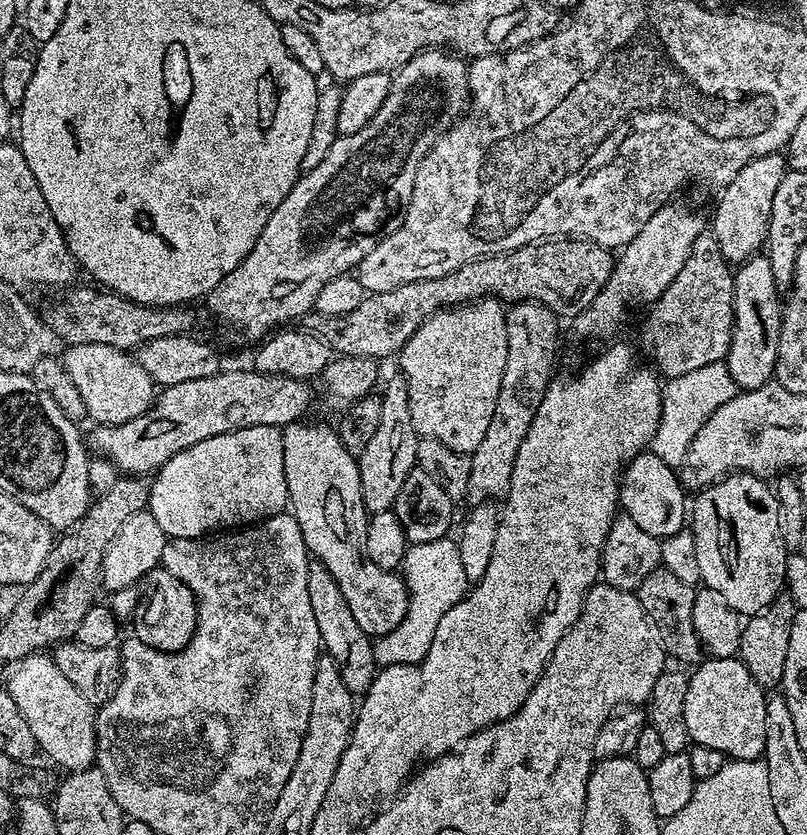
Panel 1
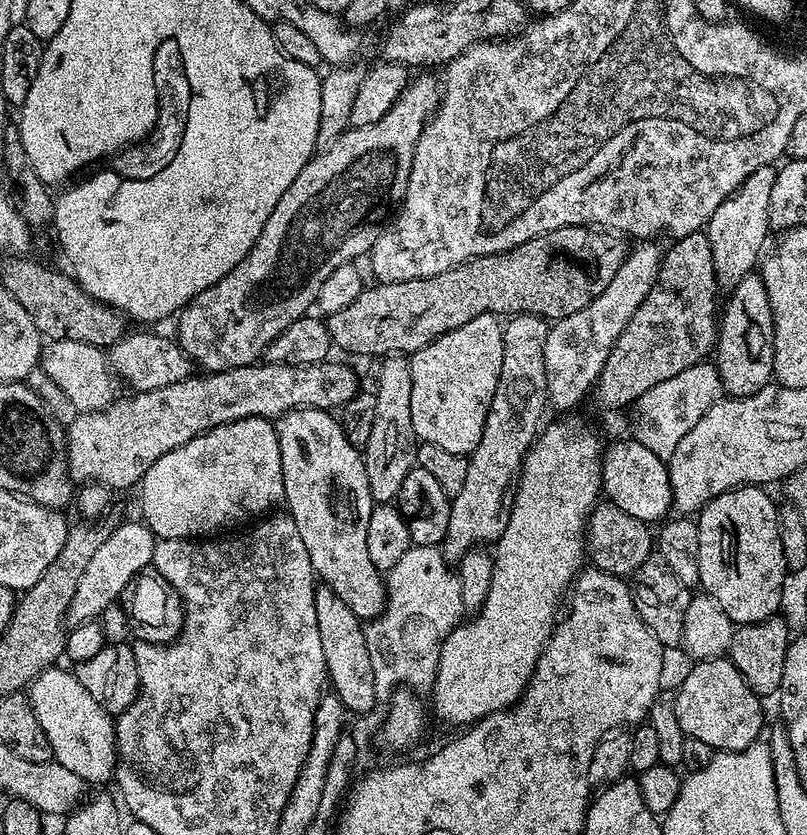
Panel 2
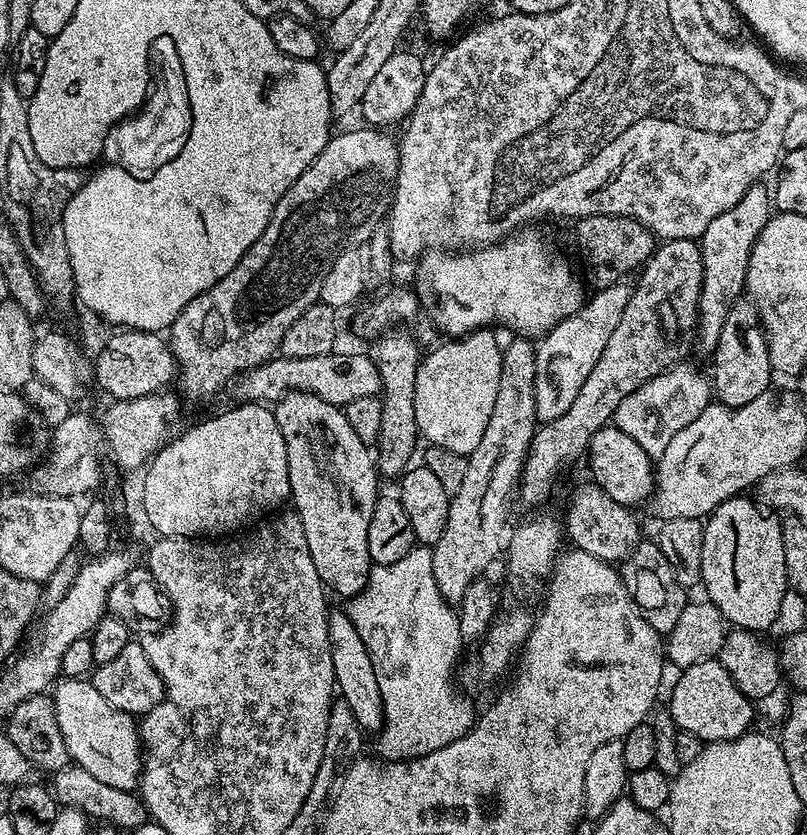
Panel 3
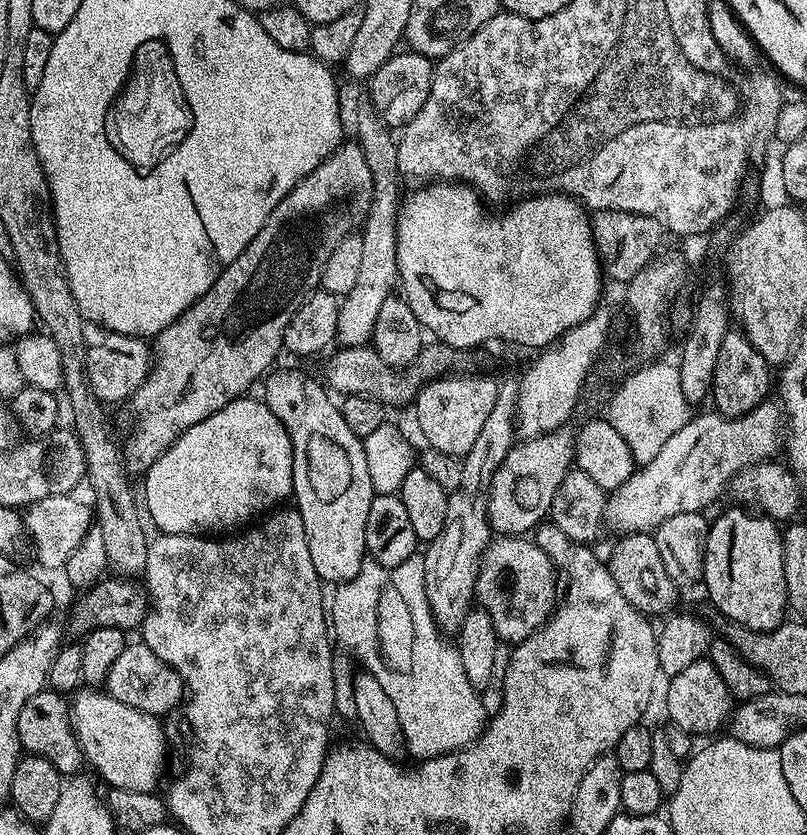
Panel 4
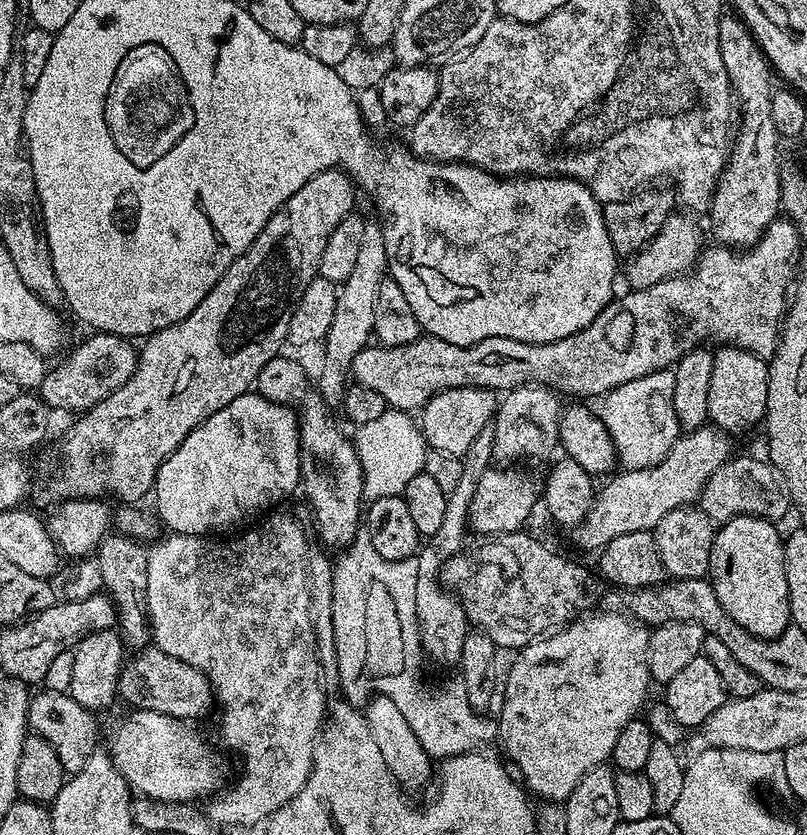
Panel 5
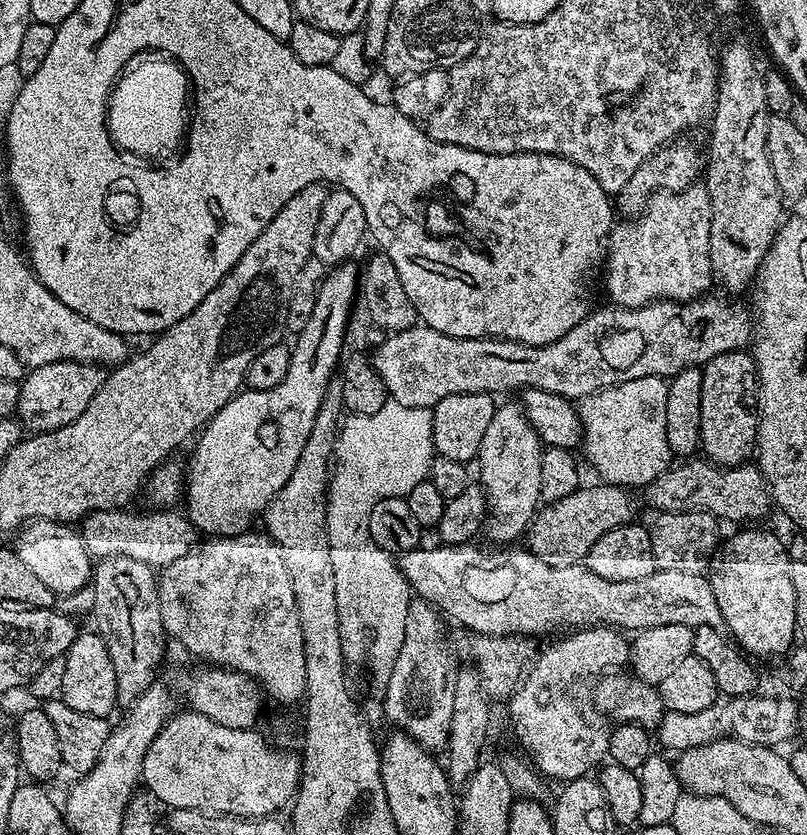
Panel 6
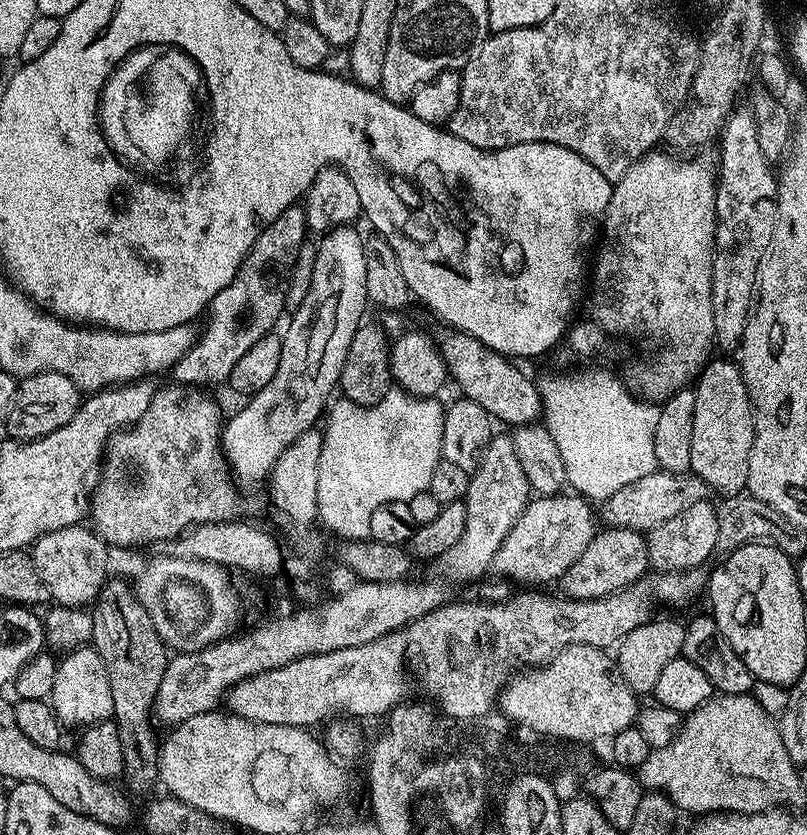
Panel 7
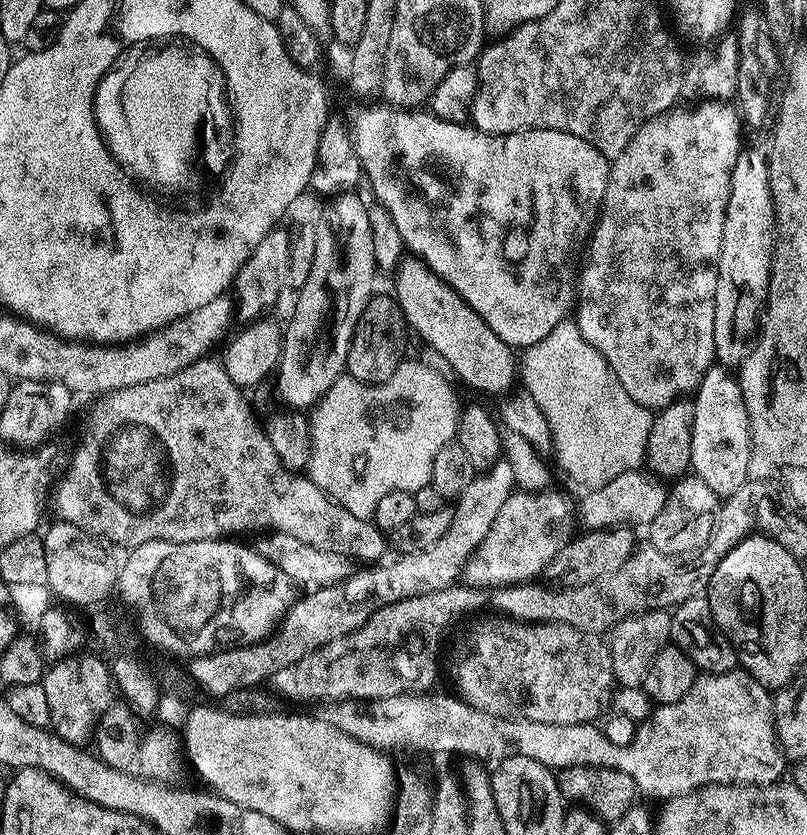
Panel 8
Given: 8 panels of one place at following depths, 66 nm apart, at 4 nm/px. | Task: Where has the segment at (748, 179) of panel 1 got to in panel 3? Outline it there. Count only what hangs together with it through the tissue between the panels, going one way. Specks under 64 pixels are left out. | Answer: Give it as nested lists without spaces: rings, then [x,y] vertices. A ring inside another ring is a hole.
[[[757,182],[726,210],[726,214],[718,214],[710,226],[701,234],[698,241],[702,254],[704,277],[702,278],[702,294],[700,295],[700,312],[696,315],[695,351],[701,352],[704,358],[711,357],[718,346],[718,334],[722,334],[722,322],[726,322],[726,314],[736,305],[737,300],[745,295],[746,270],[750,262],[750,254],[756,245],[758,234],[762,234],[762,226],[766,226],[768,217],[773,215],[774,208],[770,203],[770,192],[764,189],[763,183]]]

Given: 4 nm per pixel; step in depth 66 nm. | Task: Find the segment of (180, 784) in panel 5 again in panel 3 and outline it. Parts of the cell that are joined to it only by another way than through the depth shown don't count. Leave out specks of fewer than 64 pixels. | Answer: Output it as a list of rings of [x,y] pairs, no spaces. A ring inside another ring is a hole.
[[[88,678],[61,679],[50,699],[56,711],[58,730],[62,730],[66,742],[69,761],[86,770],[86,774],[94,774],[98,782],[106,782],[106,786],[133,791],[140,778],[142,749],[138,724],[132,715],[110,706]]]

